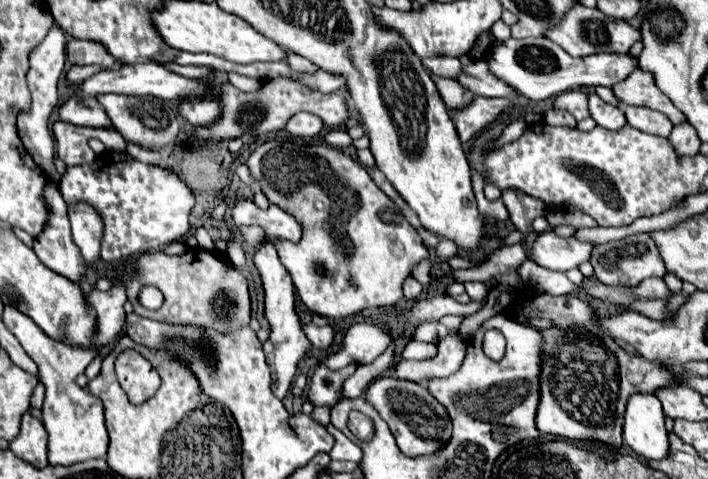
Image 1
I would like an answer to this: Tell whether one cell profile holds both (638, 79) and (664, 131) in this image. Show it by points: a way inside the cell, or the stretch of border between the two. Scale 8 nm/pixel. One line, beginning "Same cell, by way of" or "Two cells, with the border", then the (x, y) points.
Two cells, with the border (623, 106), (645, 107), (662, 112), (674, 126)

